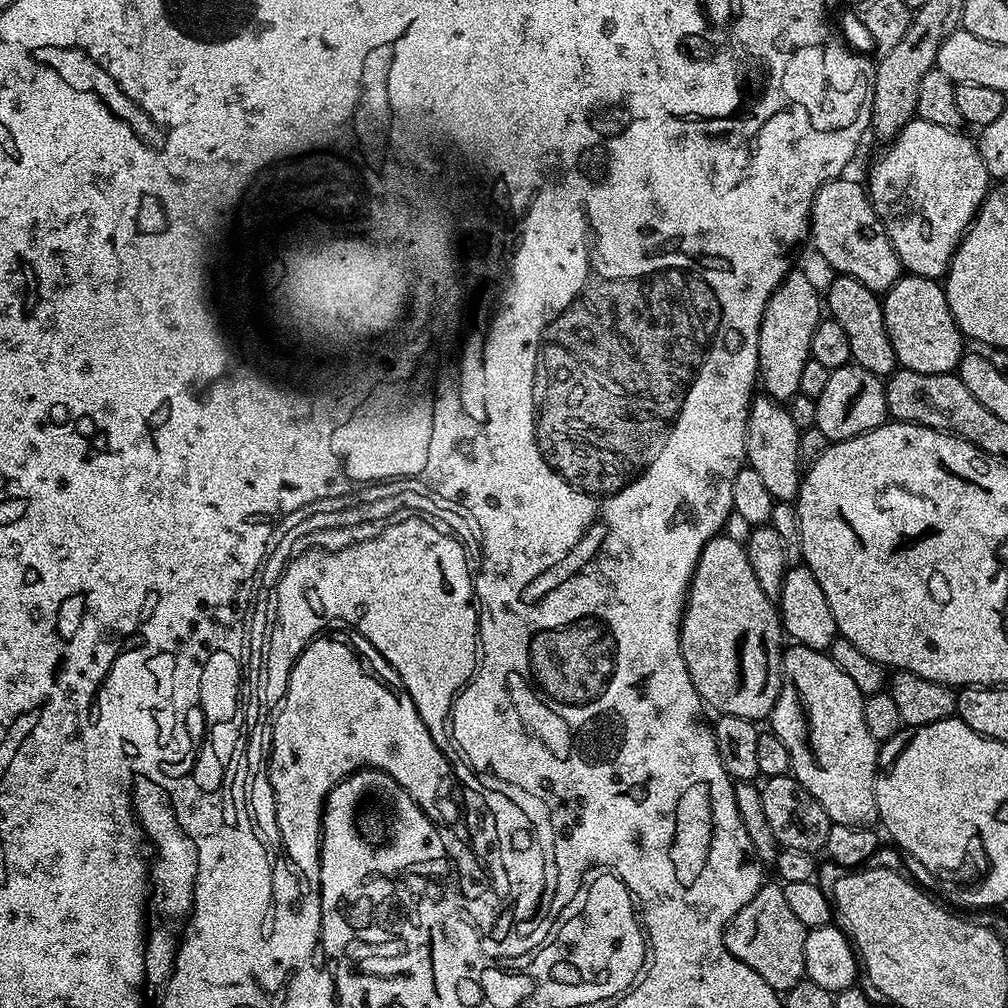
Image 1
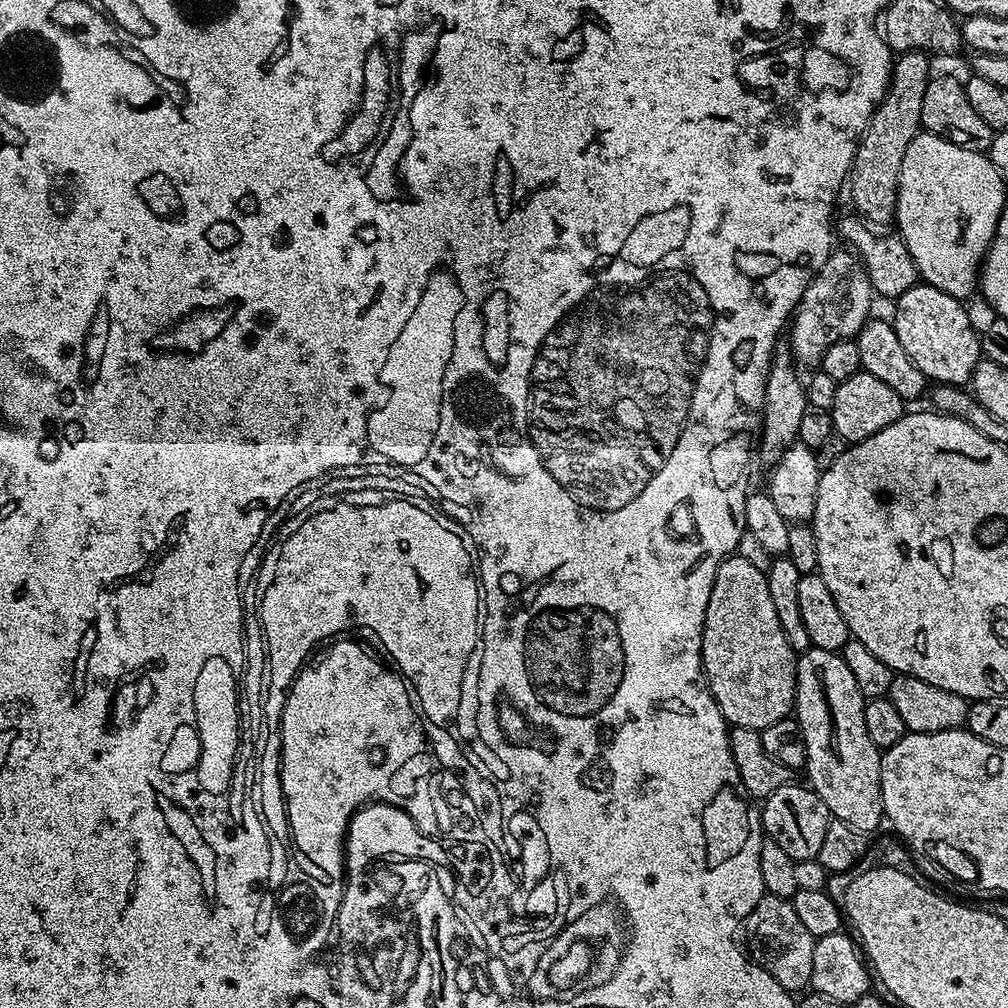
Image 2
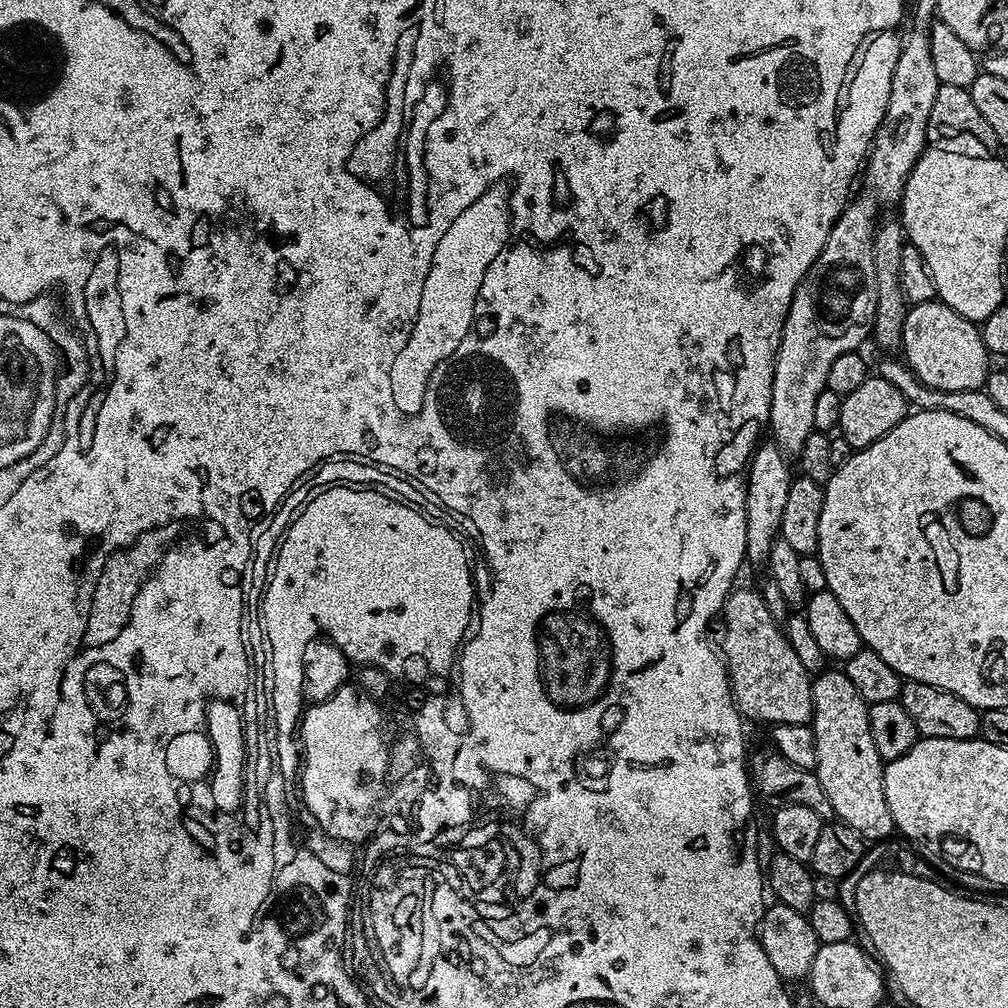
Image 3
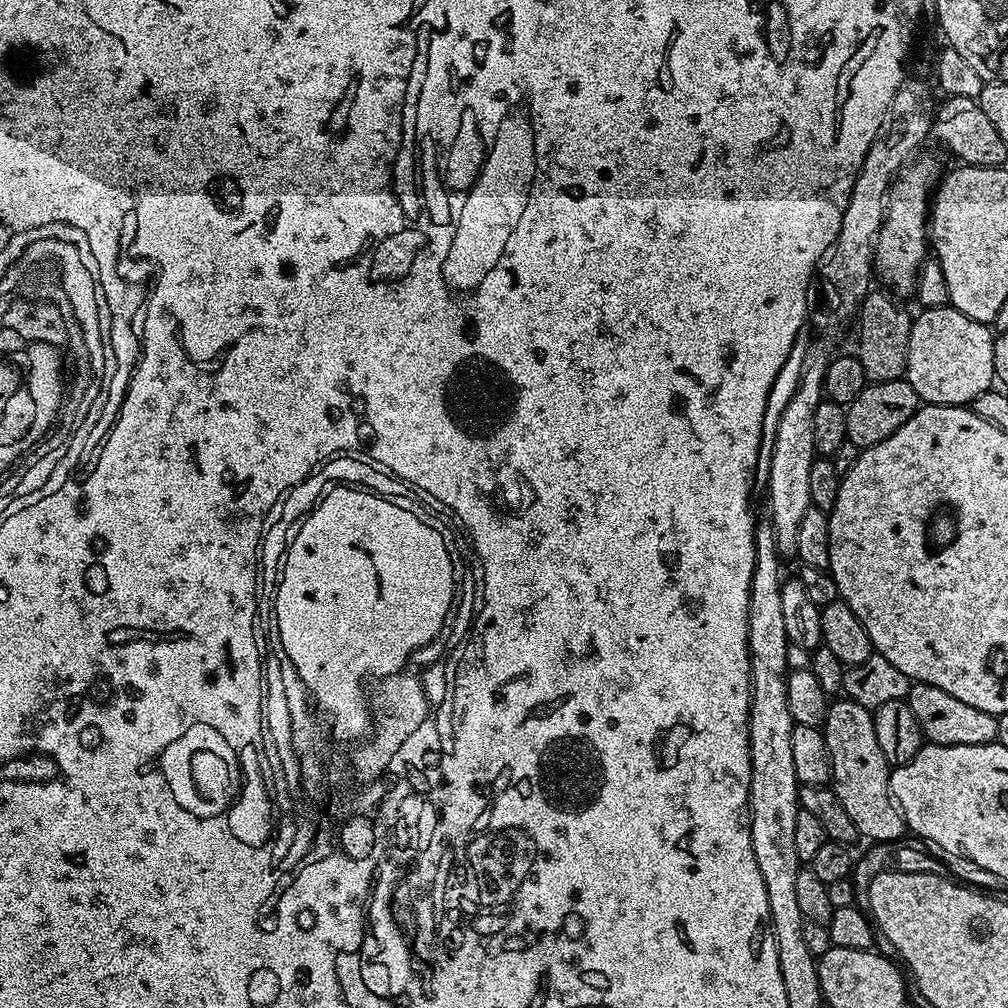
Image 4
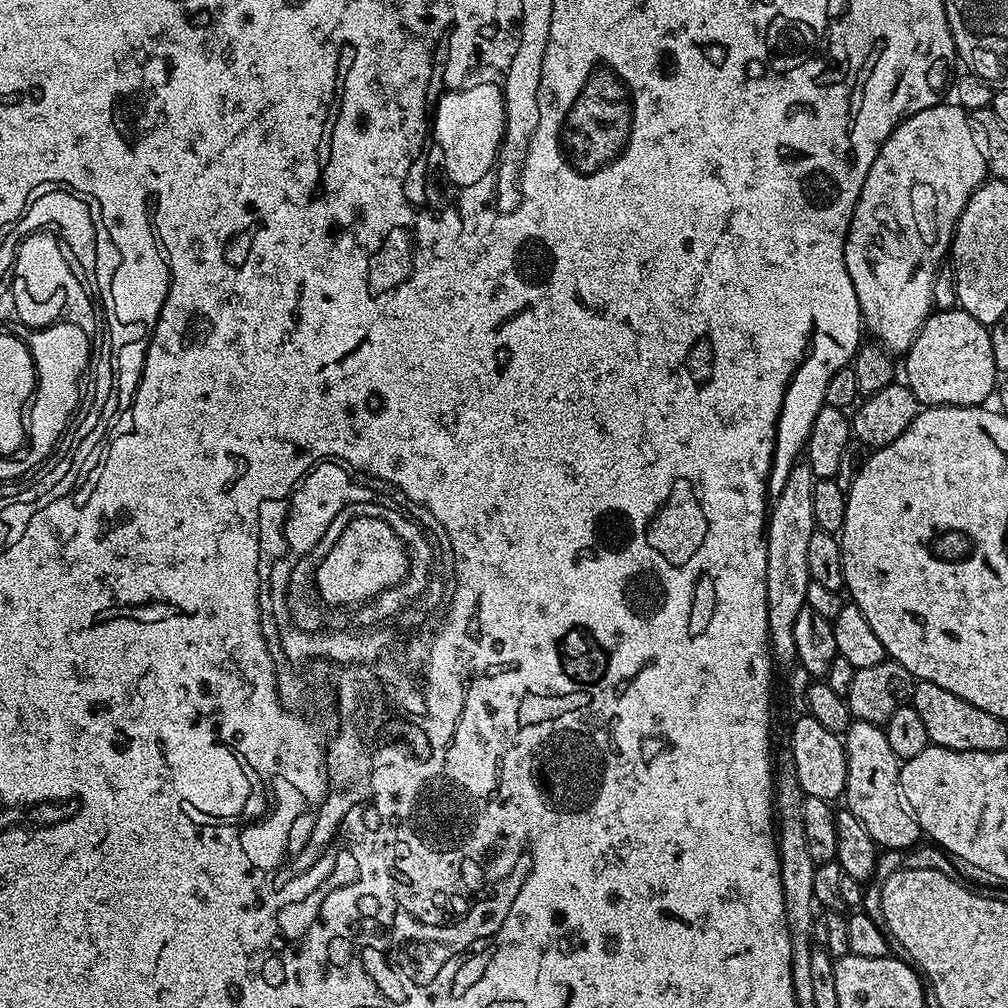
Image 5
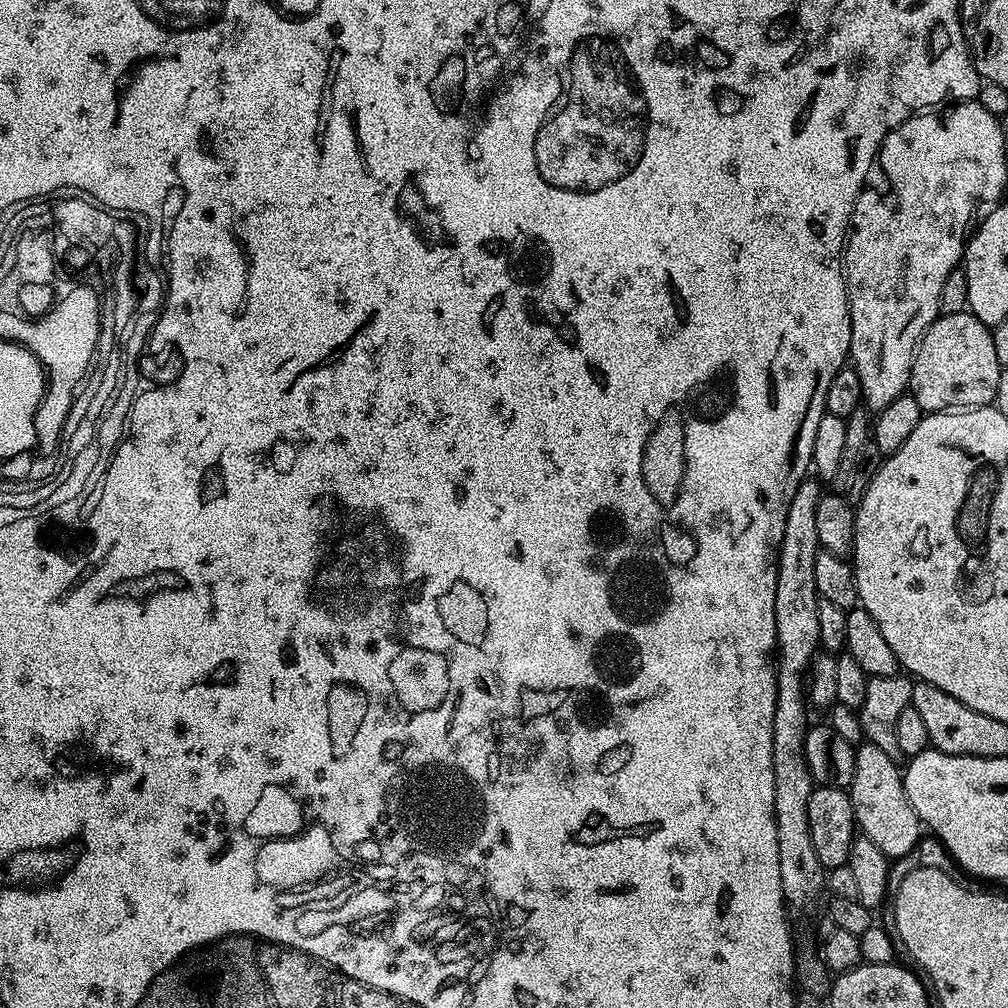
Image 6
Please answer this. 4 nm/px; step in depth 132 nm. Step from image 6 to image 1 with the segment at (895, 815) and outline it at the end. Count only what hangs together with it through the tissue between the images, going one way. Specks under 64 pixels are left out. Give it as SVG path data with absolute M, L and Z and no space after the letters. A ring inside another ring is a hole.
M793 643L791 646L785 647L782 657L782 679L780 682L780 693L778 694L778 702L774 706L770 717L770 730L778 738L782 738L782 742L786 745L786 750L790 750L790 762L792 763L791 775L796 777L802 786L806 786L806 790L810 790L810 794L814 794L814 798L818 798L818 802L822 806L822 810L826 810L826 814L830 817L833 824L859 824L861 826L871 825L877 819L876 815L876 770L878 767L878 742L874 738L870 738L870 730L866 730L866 718L862 718L862 706L864 705L864 695L858 690L858 686L854 686L854 681L847 674L842 674L842 670L838 670L838 666L833 662L831 655L827 651L819 652L813 648L807 648L805 644Z

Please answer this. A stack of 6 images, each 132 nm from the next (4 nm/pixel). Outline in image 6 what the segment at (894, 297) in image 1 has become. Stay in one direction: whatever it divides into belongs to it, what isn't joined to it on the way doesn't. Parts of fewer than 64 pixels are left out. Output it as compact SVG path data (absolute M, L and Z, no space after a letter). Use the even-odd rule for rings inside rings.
M967 310L958 314L941 314L925 330L916 348L908 387L924 414L982 408L996 399L1001 367L989 325Z

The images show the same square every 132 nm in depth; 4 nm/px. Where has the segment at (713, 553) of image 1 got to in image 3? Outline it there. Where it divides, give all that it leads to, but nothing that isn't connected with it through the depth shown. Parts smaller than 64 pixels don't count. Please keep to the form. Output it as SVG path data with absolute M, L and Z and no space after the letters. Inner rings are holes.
M733 587L732 593L726 598L722 609L724 625L720 628L720 644L718 640L718 652L728 669L728 685L732 687L732 697L736 703L741 717L749 721L761 720L767 726L777 724L808 724L814 710L814 698L812 697L813 677L802 666L798 654L790 642L784 637L784 629L777 621L770 618L770 610L766 610L766 602L762 599L755 587Z

